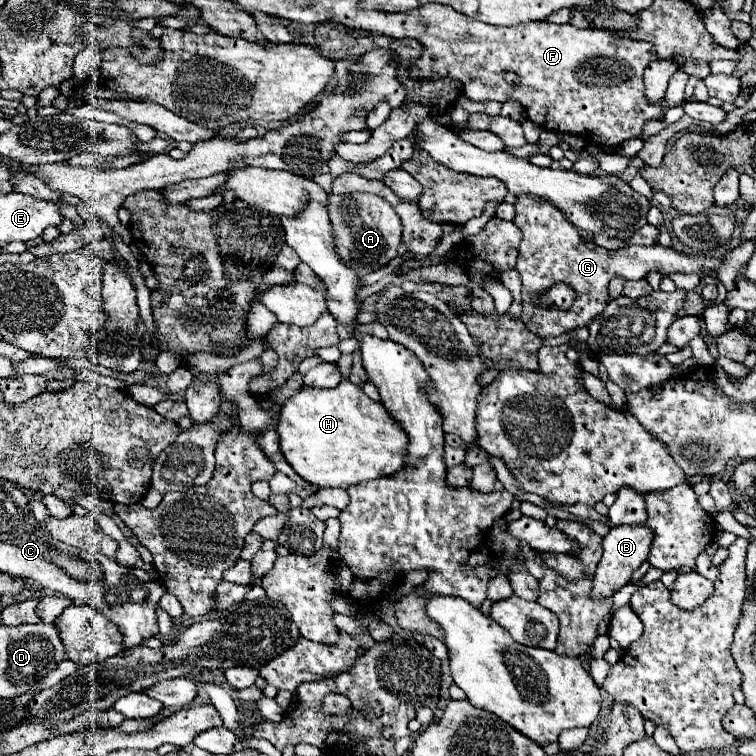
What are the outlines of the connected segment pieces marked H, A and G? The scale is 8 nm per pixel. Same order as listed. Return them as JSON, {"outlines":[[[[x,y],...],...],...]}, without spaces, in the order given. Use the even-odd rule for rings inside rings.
{"outlines":[[[[342,380],[336,388],[318,390],[302,388],[296,396],[288,398],[282,406],[276,432],[280,434],[280,448],[288,464],[310,484],[318,488],[350,488],[364,480],[376,480],[382,476],[392,476],[404,466],[404,452],[408,450],[408,434],[404,428],[388,416],[382,402],[372,400],[362,392],[360,386],[350,380]]],[[[330,194],[328,214],[334,226],[338,254],[344,258],[344,262],[350,262],[356,272],[370,274],[398,256],[396,250],[402,238],[400,218],[386,200],[374,194]]],[[[522,194],[516,200],[516,218],[514,224],[522,230],[524,238],[520,242],[520,254],[518,254],[518,272],[522,276],[522,310],[521,320],[526,328],[538,336],[560,336],[566,334],[578,326],[588,326],[608,304],[608,282],[618,274],[626,280],[642,280],[648,272],[660,272],[660,274],[672,274],[672,272],[684,272],[684,274],[702,274],[704,268],[712,270],[712,276],[718,276],[718,270],[724,264],[722,256],[712,254],[686,254],[676,252],[674,248],[666,246],[626,246],[620,250],[606,250],[596,246],[590,240],[584,240],[584,236],[572,226],[566,216],[552,206],[550,202]],[[564,280],[572,284],[578,298],[574,306],[566,312],[562,310],[542,310],[536,308],[536,304],[530,302],[536,294],[550,288],[554,282]]]]}

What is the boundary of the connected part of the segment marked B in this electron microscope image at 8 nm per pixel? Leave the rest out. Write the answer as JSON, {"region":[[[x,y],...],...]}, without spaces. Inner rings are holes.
{"region":[[[640,524],[640,526],[614,526],[608,532],[608,536],[604,538],[604,542],[602,542],[604,554],[602,554],[602,560],[600,560],[598,568],[596,568],[592,596],[594,598],[612,596],[626,582],[630,582],[632,572],[648,558],[650,548],[652,548],[652,538],[654,538],[654,534],[652,534],[652,528],[648,524]]]}

